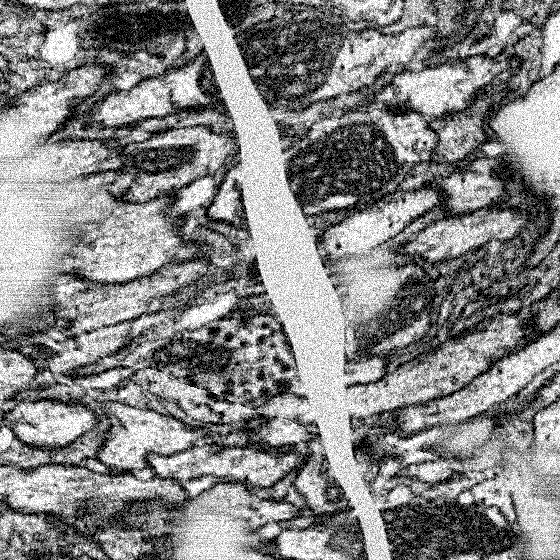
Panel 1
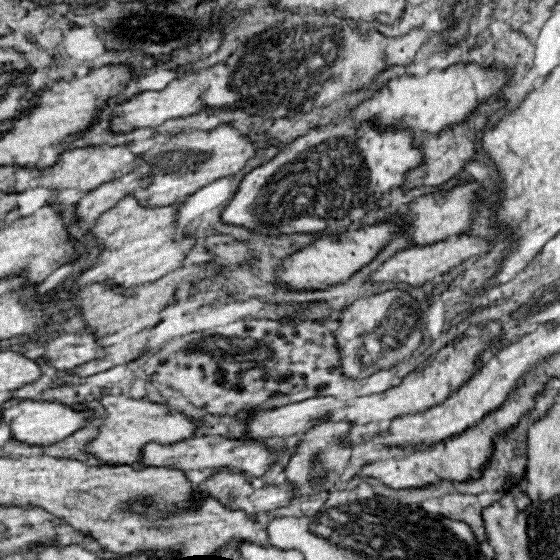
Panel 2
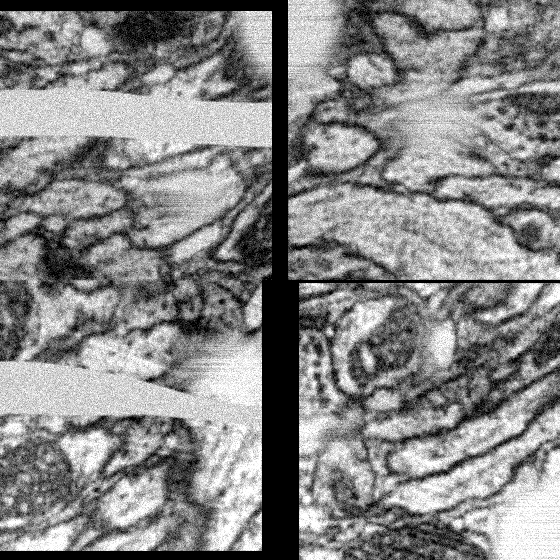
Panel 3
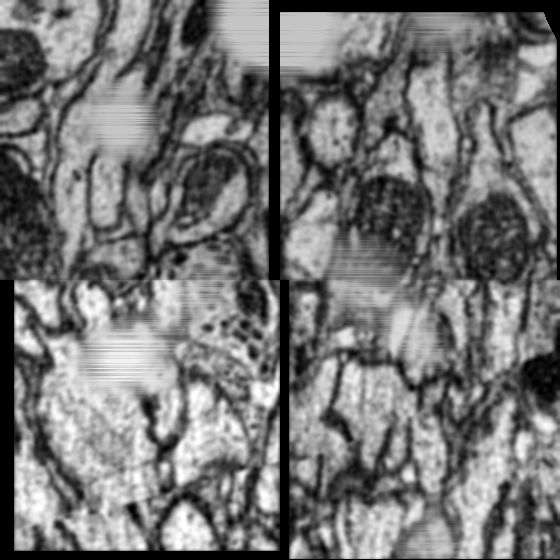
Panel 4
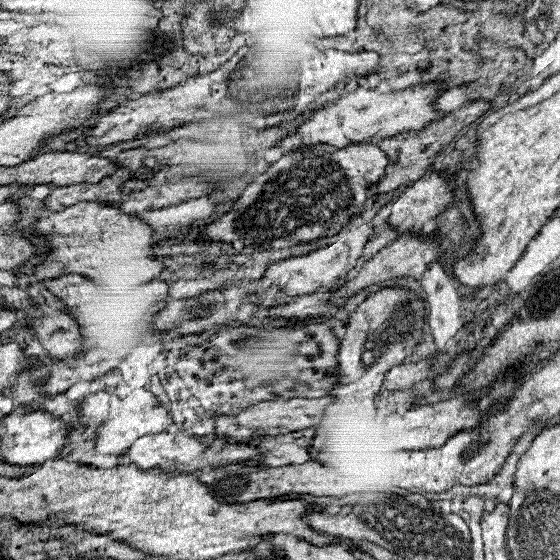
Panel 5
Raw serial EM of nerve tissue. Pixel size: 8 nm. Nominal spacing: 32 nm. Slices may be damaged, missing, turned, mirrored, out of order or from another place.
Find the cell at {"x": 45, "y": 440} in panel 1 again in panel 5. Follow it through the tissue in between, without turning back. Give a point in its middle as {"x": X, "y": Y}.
{"x": 27, "y": 436}

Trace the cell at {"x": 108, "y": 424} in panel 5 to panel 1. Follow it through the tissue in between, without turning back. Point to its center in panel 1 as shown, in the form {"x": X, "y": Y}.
{"x": 136, "y": 431}

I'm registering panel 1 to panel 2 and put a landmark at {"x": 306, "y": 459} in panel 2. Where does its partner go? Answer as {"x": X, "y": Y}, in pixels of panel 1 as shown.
{"x": 316, "y": 470}

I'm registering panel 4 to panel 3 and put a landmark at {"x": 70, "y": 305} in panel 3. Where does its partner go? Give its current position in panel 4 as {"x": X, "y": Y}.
{"x": 485, "y": 151}

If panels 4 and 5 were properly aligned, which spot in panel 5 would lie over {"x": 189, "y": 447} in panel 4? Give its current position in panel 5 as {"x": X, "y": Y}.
{"x": 126, "y": 434}

